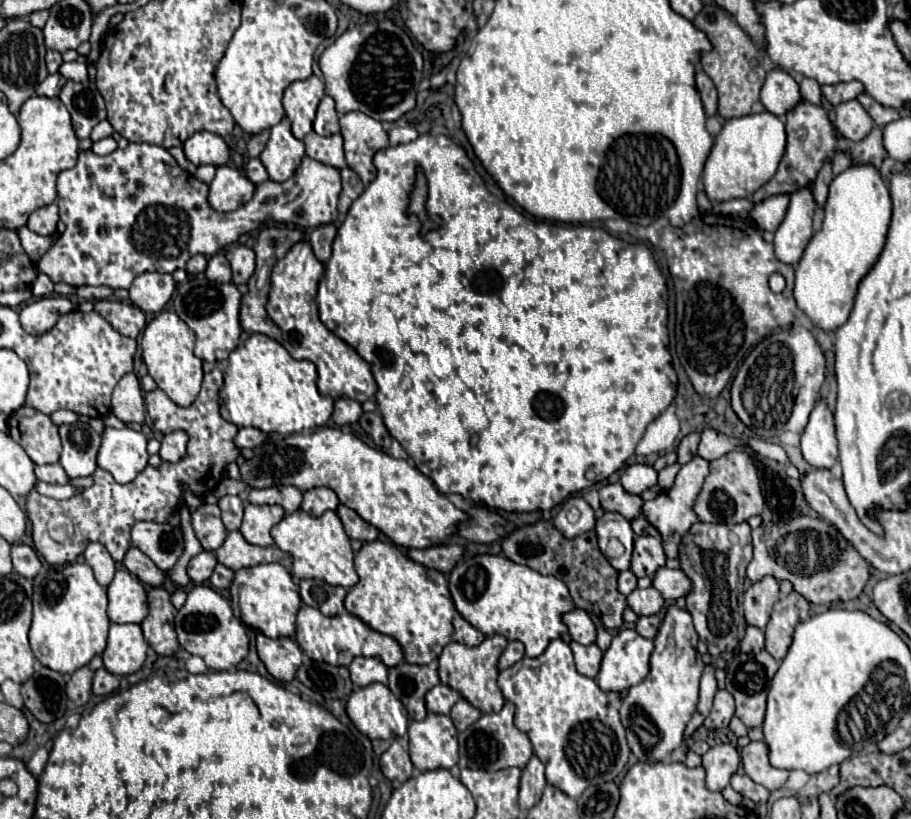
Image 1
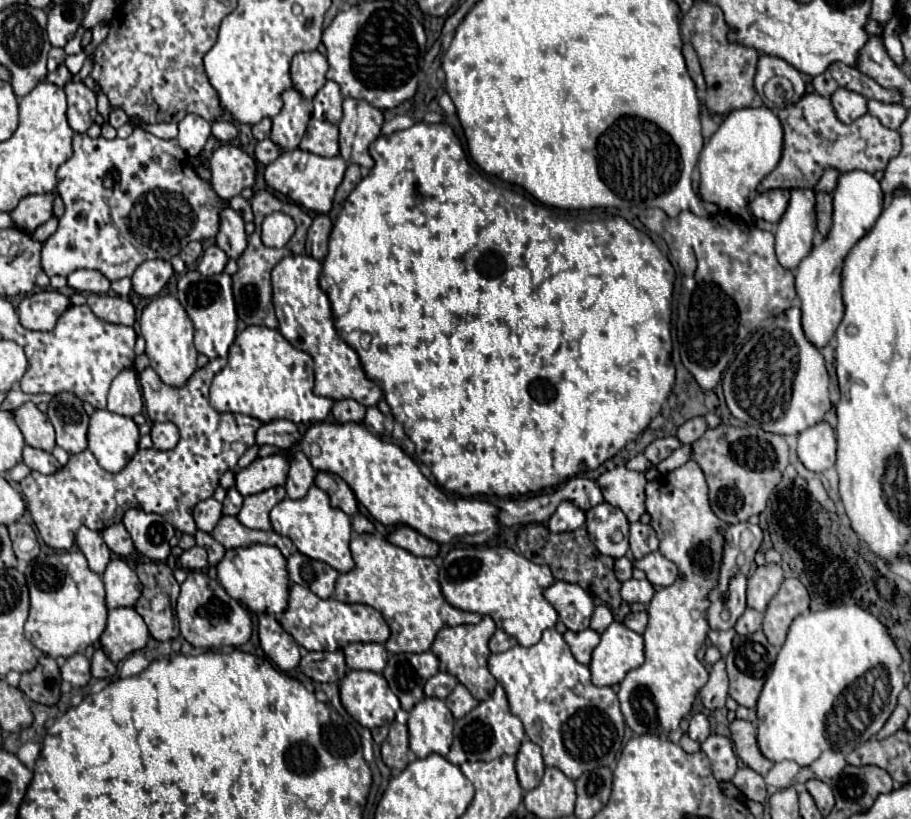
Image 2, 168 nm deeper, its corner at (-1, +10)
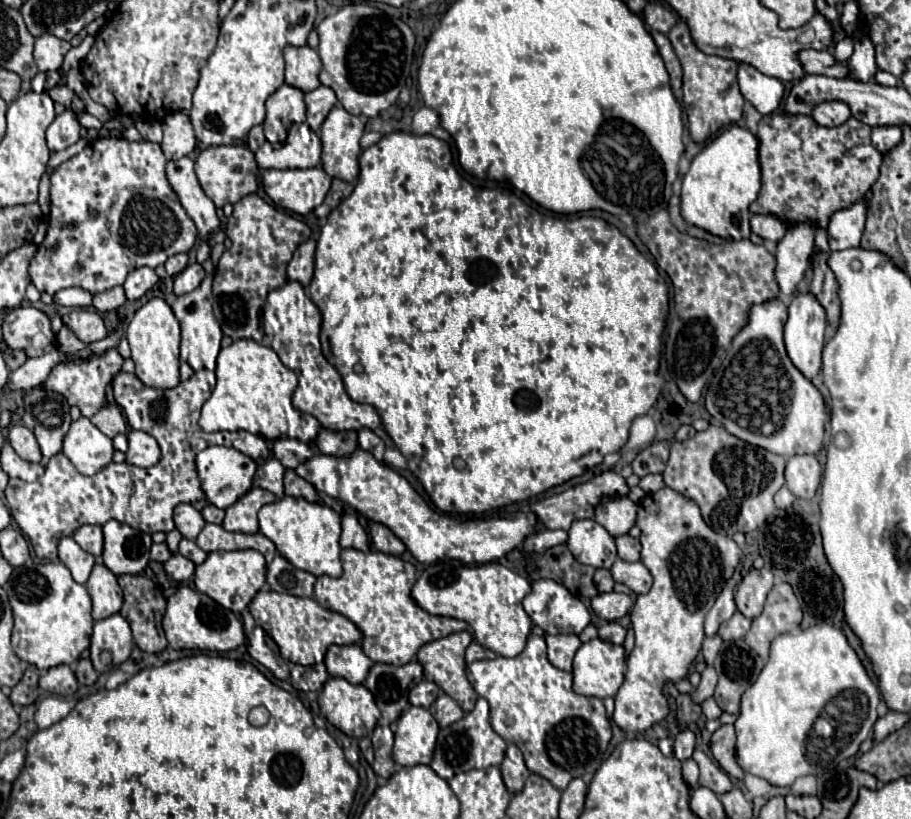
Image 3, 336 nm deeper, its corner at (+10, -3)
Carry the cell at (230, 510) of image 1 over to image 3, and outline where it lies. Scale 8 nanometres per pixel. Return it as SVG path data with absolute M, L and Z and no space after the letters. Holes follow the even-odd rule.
M205 506L201 510L205 522L213 522L213 524L221 524L223 522L223 516L225 516L225 510L217 508L217 506Z

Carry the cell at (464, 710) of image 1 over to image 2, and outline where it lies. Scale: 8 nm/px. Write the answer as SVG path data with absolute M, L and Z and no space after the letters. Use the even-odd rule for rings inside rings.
M458 683L456 689L448 695L446 705L448 705L448 709L452 711L452 715L454 715L456 719L460 719L460 717L464 717L466 713L470 713L470 711L478 705L478 701L470 695L470 691L468 691L464 685Z

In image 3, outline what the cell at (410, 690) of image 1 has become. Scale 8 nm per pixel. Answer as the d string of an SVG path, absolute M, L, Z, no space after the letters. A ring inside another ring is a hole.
M411 660L403 666L391 664L373 664L365 686L373 694L381 716L395 722L401 712L405 712L409 704L409 690L423 680L423 668L417 660Z

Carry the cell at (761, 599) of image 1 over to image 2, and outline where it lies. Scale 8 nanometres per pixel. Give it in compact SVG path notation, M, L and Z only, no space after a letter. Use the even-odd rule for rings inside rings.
M776 563L758 567L748 579L748 607L756 611L766 611L768 601L776 595L784 581L784 573Z

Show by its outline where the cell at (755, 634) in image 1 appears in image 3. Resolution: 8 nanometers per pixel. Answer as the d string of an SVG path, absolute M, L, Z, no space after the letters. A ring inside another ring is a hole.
M735 612L727 622L723 622L723 624L719 626L719 636L721 636L723 640L743 638L749 628L751 628L751 620L745 618L741 612Z

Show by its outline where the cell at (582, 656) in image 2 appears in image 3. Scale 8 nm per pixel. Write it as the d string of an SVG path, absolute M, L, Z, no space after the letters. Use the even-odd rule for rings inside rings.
M559 634L559 636L545 636L545 642L549 662L565 672L571 672L573 656L581 646L581 640L575 634Z

